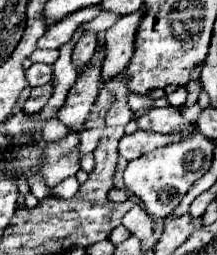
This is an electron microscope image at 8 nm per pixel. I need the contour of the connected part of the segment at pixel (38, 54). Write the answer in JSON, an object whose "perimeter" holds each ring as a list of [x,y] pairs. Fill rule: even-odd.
{"perimeter":[[[35,50],[31,54],[31,60],[33,62],[45,62],[45,64],[53,64],[57,60],[59,52],[57,50]]]}

